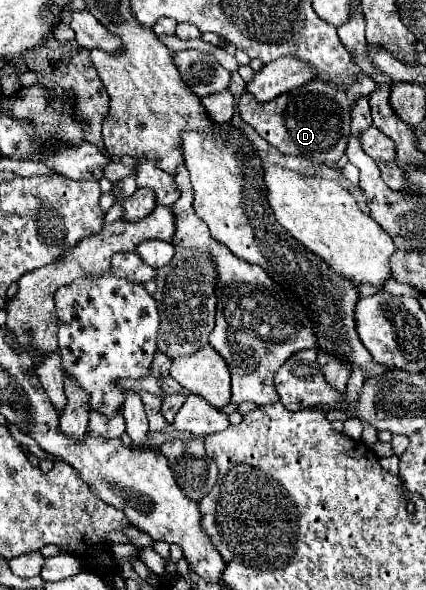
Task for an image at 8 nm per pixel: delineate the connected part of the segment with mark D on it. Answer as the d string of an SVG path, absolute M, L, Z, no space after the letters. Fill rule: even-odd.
M364 73L348 91L334 89L330 83L312 81L268 103L258 103L250 97L250 93L244 93L238 101L238 113L244 123L252 125L262 139L266 139L272 147L280 149L282 153L304 157L314 163L336 165L338 159L346 153L346 143L350 137L350 107L354 105L354 99L370 95L374 89L374 81L368 79Z

